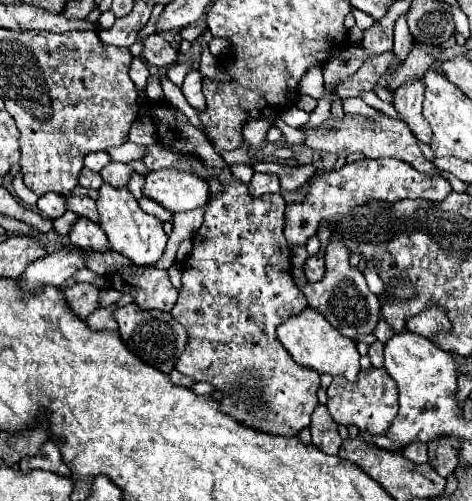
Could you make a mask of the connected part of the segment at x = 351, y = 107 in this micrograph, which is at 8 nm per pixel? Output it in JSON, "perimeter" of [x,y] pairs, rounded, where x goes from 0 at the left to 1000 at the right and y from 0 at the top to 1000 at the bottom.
{"perimeter":[[[763,194],[737,196],[725,202],[731,226],[763,228],[782,236],[803,236],[809,226],[780,212]]]}

